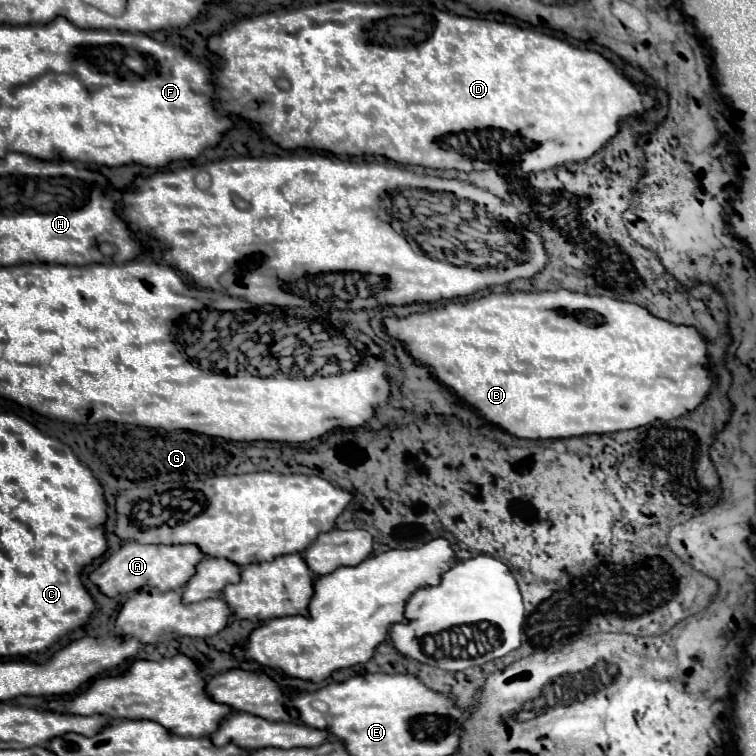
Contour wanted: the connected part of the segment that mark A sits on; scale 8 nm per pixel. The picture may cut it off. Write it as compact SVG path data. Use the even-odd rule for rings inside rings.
M124 542L122 548L114 554L110 554L94 572L90 572L88 578L108 598L116 598L116 596L130 594L130 592L144 590L144 588L158 588L160 592L180 590L186 584L186 580L194 574L194 568L202 558L204 558L204 554L194 544L144 546L144 544L136 544L136 542Z

